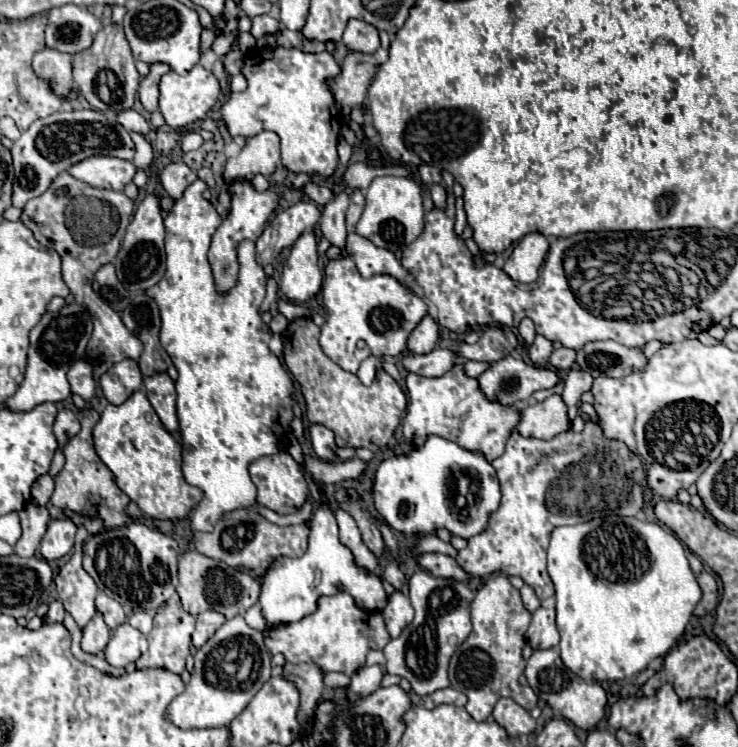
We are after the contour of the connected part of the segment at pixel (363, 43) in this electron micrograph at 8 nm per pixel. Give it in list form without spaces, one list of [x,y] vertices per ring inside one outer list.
[[[352,18],[348,22],[342,42],[348,46],[348,50],[358,50],[358,52],[368,52],[368,54],[380,48],[378,30],[372,24],[358,18]]]

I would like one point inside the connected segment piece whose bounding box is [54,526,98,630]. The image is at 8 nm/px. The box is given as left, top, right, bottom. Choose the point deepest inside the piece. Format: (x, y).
(76, 589)

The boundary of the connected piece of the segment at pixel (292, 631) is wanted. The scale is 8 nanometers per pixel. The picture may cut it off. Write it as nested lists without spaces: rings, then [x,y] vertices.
[[[346,592],[336,596],[322,596],[320,606],[314,614],[292,624],[280,624],[268,628],[264,632],[266,648],[272,654],[284,654],[286,662],[292,664],[312,662],[320,666],[324,674],[342,672],[348,676],[366,664],[366,654],[370,650],[382,650],[390,640],[392,638],[388,636],[382,612],[374,612],[374,622],[372,622],[372,612],[358,608],[354,604],[354,598]]]

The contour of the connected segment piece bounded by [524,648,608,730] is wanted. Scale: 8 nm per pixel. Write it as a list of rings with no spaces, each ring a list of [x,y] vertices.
[[[534,650],[530,660],[526,662],[526,678],[532,690],[540,700],[544,700],[552,710],[560,712],[566,720],[570,720],[574,726],[582,730],[594,730],[598,722],[606,716],[608,698],[604,688],[598,682],[586,682],[580,676],[572,674],[572,670],[566,672],[564,662],[560,662],[560,650]]]

